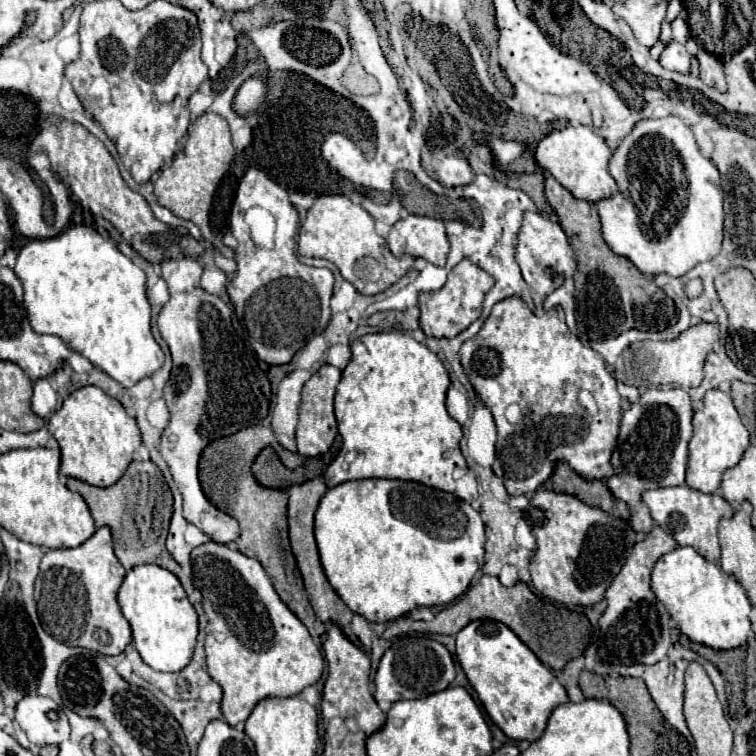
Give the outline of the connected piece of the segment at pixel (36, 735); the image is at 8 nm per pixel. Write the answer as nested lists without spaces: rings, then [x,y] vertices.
[[[27,695],[17,703],[15,721],[27,733],[29,741],[43,745],[59,745],[69,739],[69,721],[63,709],[49,697]]]

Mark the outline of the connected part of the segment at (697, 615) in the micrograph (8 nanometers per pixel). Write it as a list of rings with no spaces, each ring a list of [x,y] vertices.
[[[677,547],[659,557],[651,573],[651,589],[681,633],[691,641],[723,651],[747,643],[751,635],[751,603],[745,589],[733,577],[723,573],[719,565],[703,559],[693,547]]]

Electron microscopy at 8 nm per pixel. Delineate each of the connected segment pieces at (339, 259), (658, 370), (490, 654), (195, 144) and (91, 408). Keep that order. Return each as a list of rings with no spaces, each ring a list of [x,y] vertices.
[[[321,195],[315,199],[299,229],[299,255],[323,257],[337,265],[339,273],[363,295],[377,295],[399,281],[413,269],[413,257],[393,257],[385,239],[375,231],[373,217],[361,207],[351,203],[345,195]]]
[[[699,323],[689,327],[687,331],[683,331],[677,339],[673,341],[635,341],[629,345],[629,349],[623,353],[623,361],[625,361],[625,383],[627,385],[641,385],[641,383],[651,383],[651,385],[667,385],[667,383],[675,383],[681,387],[697,387],[703,381],[703,363],[707,353],[713,351],[715,343],[719,339],[719,327],[713,323]]]
[[[471,621],[457,633],[457,661],[477,691],[485,711],[509,739],[537,741],[557,705],[569,701],[565,687],[539,657],[503,623]]]
[[[203,113],[195,123],[191,123],[187,143],[183,147],[183,155],[177,155],[173,165],[163,169],[159,179],[155,181],[155,197],[159,205],[171,209],[175,215],[189,219],[197,227],[203,227],[201,233],[205,239],[215,241],[215,235],[209,225],[209,209],[213,203],[213,195],[225,171],[229,169],[235,155],[235,147],[231,145],[231,133],[225,117],[217,113]]]
[[[95,385],[73,391],[61,409],[49,421],[49,433],[61,447],[61,473],[81,479],[95,487],[109,487],[121,479],[135,449],[141,445],[137,421],[127,415],[125,407]]]

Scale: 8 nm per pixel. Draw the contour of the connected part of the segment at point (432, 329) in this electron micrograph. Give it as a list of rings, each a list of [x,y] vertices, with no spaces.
[[[463,259],[447,277],[447,283],[435,293],[421,293],[419,295],[419,309],[421,309],[421,329],[427,337],[455,337],[463,329],[467,329],[479,315],[483,307],[485,293],[493,287],[493,277],[479,269],[469,259]]]

